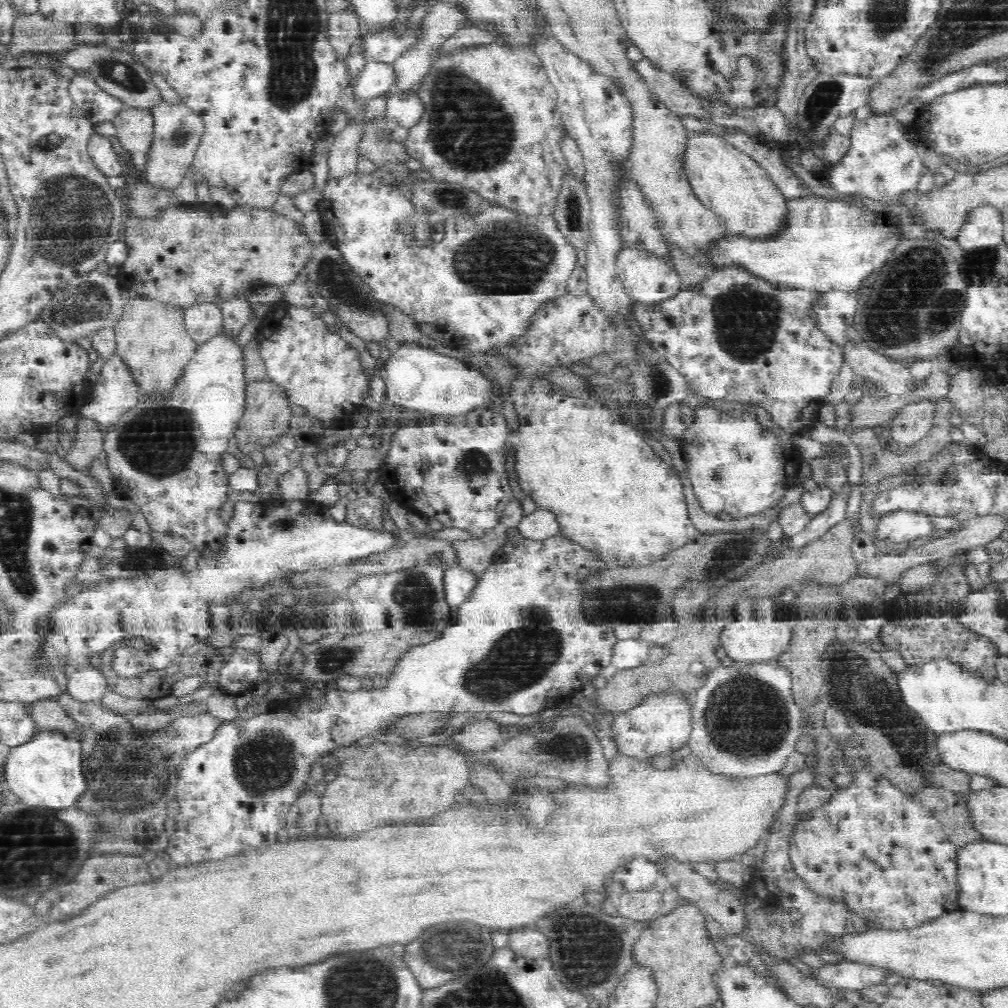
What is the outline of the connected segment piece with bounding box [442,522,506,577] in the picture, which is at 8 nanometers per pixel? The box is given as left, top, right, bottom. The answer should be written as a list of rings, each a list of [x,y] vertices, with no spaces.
[[[504,522],[489,528],[482,536],[472,536],[467,540],[447,541],[442,539],[454,551],[456,562],[460,566],[474,571],[479,577],[491,564],[492,555],[504,544],[505,540]]]

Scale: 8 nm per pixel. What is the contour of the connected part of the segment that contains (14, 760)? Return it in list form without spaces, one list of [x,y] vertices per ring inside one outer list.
[[[38,730],[32,740],[11,747],[4,766],[6,789],[29,807],[62,809],[76,805],[88,786],[84,774],[82,742],[60,731]]]

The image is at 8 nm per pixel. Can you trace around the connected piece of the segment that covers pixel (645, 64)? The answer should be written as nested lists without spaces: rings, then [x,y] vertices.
[[[645,58],[636,62],[636,68],[651,85],[652,92],[655,92],[661,102],[666,103],[674,112],[694,117],[704,116],[704,108],[707,109],[709,106],[705,102],[700,102],[696,95],[692,95],[676,77],[668,72],[659,71]]]

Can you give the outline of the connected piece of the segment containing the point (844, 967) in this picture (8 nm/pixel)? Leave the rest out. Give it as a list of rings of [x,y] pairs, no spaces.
[[[842,959],[842,961],[825,965],[814,970],[816,979],[824,986],[842,989],[862,990],[872,984],[882,983],[892,974],[883,964]]]

